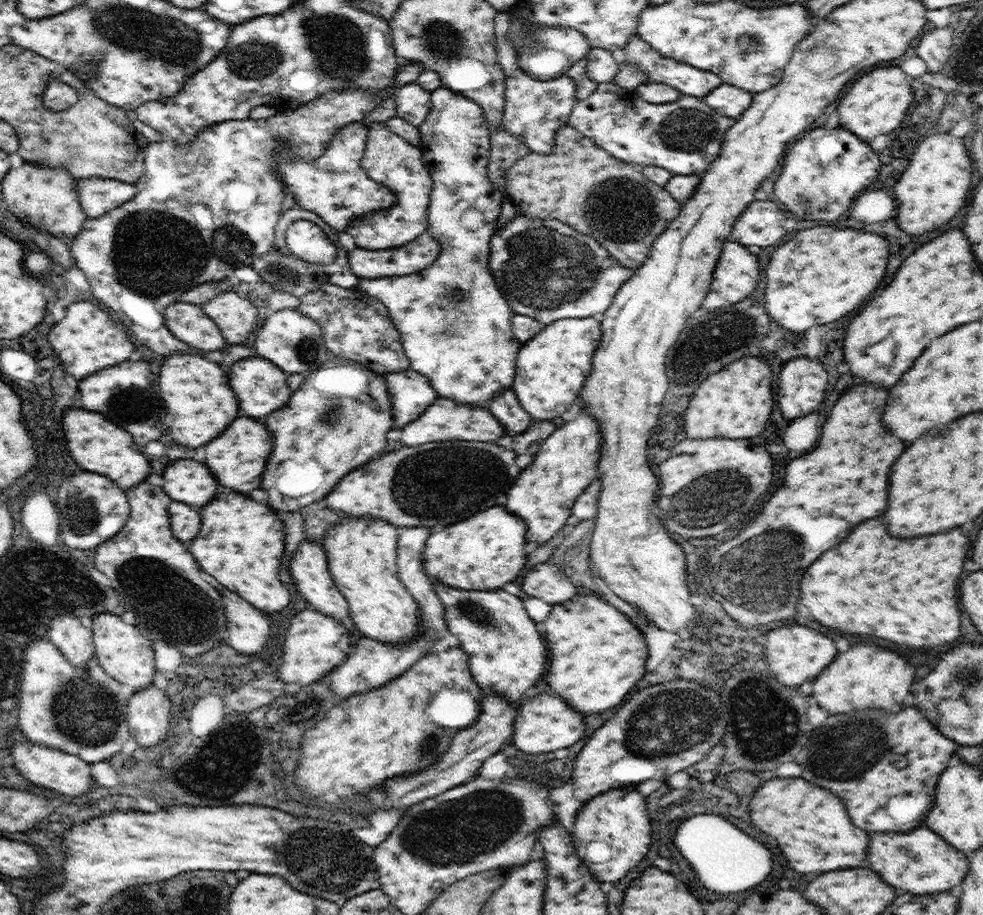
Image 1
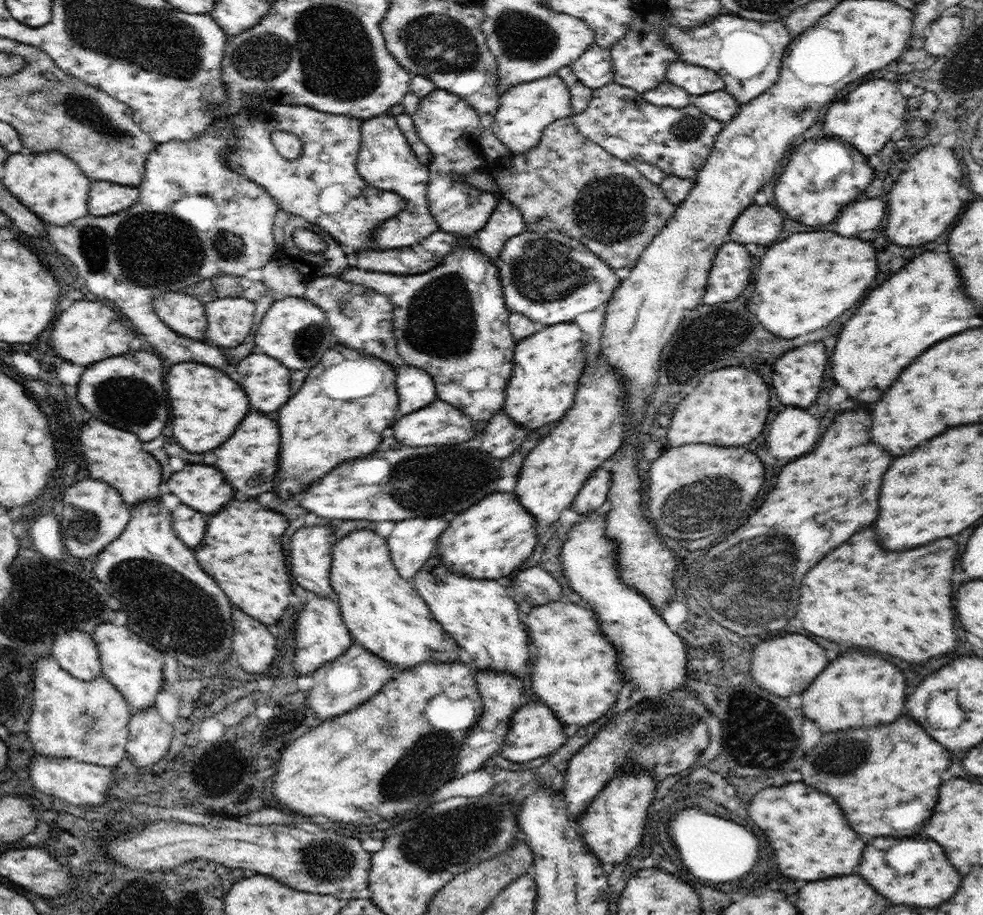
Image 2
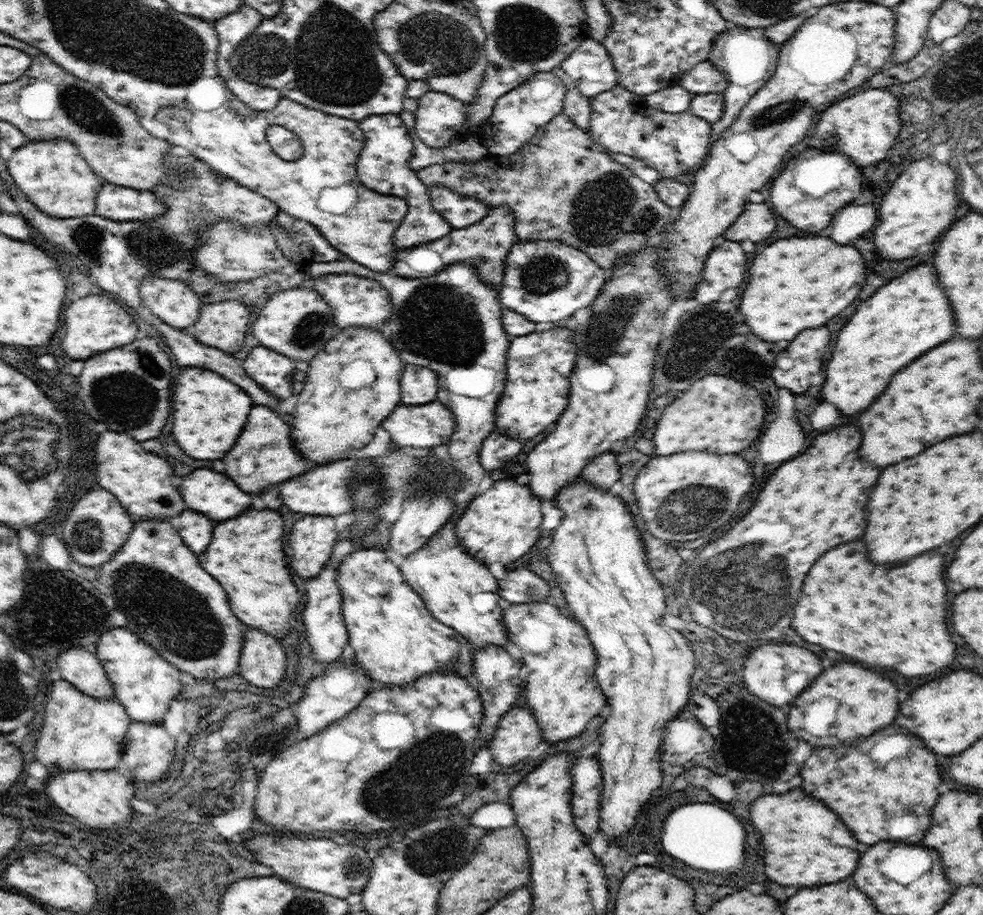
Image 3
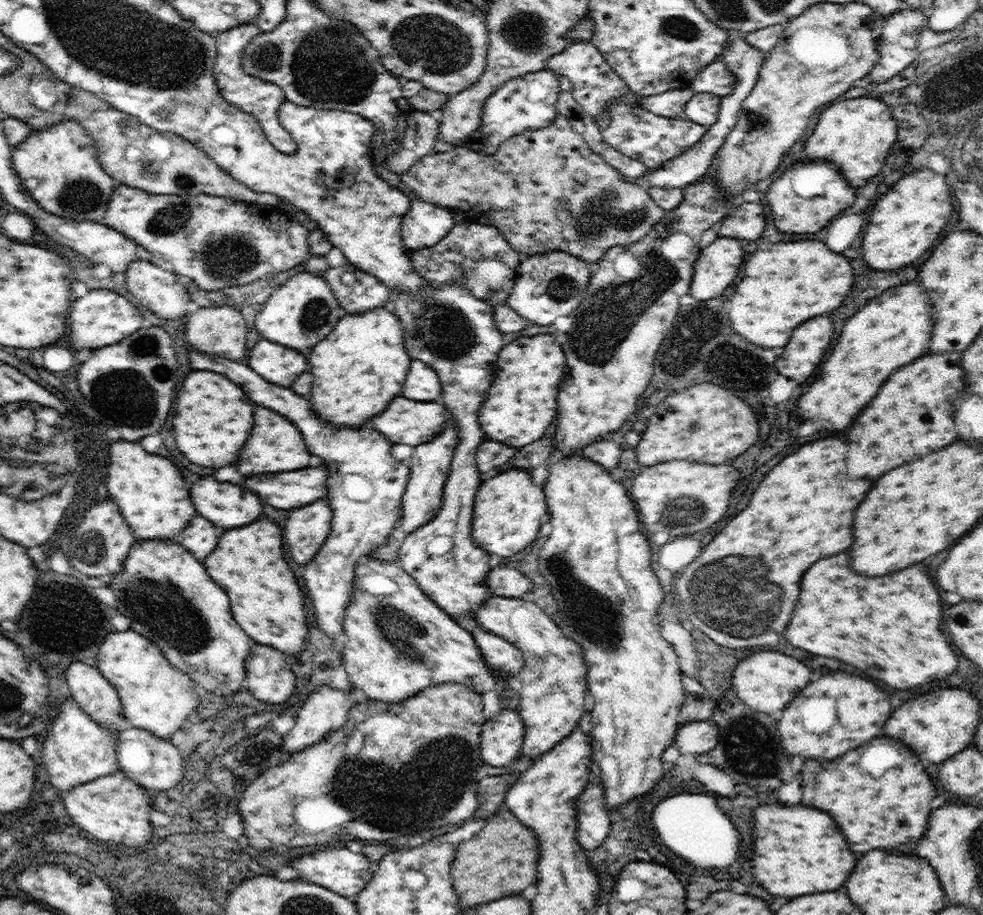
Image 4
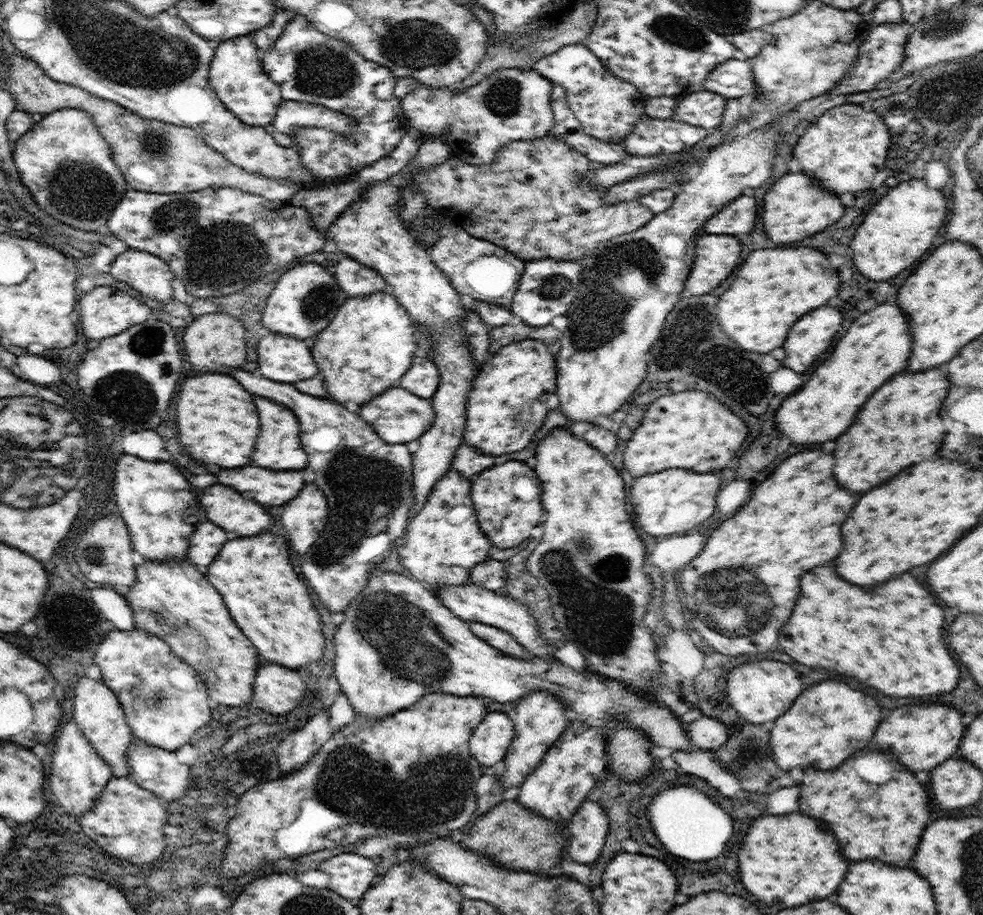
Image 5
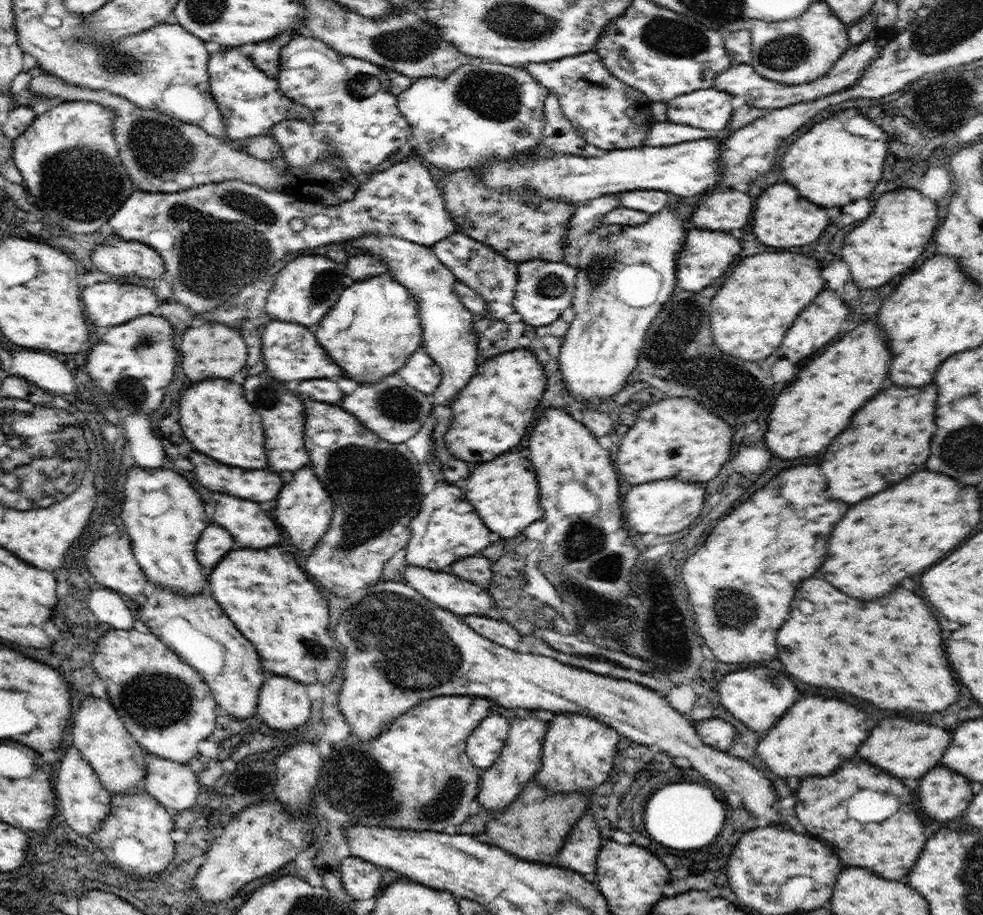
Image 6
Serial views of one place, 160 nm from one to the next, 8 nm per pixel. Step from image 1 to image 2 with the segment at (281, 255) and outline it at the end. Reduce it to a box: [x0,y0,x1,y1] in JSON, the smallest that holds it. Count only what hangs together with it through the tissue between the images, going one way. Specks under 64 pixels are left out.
[274,215,352,283]

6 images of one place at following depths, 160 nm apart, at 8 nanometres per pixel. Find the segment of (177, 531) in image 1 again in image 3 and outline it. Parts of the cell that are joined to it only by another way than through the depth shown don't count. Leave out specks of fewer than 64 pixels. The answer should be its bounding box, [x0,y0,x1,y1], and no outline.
[175,510,214,554]

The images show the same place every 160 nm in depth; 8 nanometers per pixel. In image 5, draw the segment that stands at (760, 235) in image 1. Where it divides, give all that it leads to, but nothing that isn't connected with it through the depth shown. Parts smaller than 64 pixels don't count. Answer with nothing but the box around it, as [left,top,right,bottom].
[702,195,756,235]

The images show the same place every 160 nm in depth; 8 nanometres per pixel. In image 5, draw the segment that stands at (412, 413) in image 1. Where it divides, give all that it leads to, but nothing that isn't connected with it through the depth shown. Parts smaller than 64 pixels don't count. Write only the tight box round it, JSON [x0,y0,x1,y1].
[398,356,440,399]

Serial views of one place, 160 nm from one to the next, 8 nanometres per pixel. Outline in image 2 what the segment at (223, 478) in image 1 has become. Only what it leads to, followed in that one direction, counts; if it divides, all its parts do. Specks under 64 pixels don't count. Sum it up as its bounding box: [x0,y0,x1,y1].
[214,412,280,496]

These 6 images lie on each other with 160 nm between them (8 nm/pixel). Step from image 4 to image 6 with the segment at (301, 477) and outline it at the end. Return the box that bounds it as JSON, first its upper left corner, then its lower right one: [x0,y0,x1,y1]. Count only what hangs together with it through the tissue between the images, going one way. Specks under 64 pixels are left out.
[190,454,284,502]

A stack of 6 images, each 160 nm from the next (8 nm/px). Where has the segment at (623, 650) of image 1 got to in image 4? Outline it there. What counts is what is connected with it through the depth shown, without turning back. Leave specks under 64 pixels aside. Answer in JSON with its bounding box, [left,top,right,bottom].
[475,595,589,762]

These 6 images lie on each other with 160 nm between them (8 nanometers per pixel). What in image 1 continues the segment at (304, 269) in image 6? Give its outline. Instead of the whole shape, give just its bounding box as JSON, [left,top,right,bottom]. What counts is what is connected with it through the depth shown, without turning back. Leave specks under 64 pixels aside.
[256,308,331,379]

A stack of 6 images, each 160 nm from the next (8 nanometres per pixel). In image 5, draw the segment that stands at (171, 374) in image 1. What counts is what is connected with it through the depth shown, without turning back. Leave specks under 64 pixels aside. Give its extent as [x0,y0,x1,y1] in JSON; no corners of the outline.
[176,374,260,468]

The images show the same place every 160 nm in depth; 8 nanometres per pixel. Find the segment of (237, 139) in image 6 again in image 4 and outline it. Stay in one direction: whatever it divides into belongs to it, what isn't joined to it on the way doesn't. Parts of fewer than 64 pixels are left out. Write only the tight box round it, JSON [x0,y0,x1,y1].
[212,21,297,154]

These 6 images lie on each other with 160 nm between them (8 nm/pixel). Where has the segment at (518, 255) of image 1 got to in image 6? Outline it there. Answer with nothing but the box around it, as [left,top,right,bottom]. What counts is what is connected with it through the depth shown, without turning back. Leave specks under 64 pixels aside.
[513,259,577,326]

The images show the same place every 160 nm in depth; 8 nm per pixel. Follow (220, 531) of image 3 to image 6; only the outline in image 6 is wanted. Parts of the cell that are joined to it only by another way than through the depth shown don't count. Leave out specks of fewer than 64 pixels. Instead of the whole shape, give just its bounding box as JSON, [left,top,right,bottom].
[210,546,344,686]

